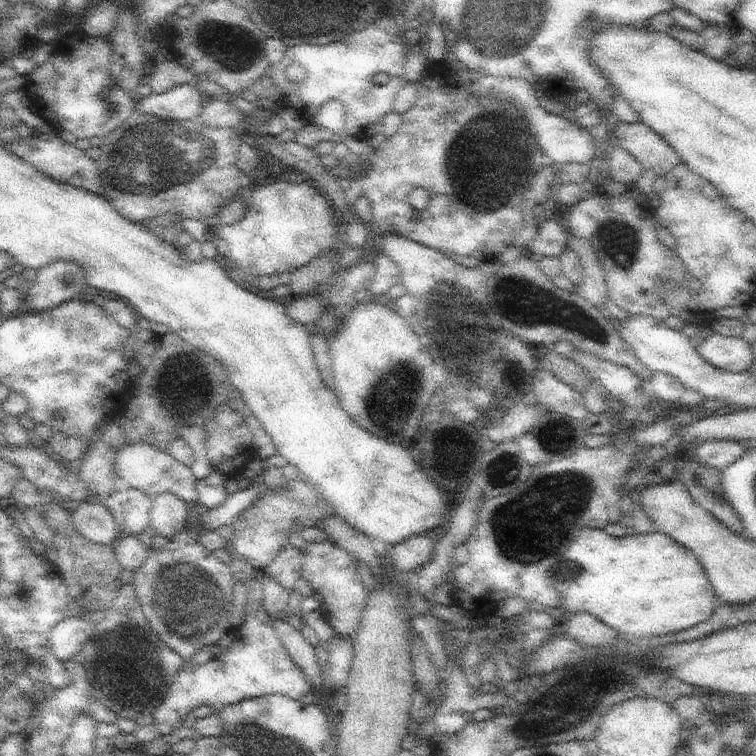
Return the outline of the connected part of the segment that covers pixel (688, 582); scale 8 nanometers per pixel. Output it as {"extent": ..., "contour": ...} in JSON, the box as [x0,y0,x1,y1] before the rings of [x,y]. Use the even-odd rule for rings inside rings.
{"extent":[549,527,721,639],"contour":[[[592,527],[583,528],[583,530],[580,531],[580,534],[572,541],[568,550],[560,556],[560,560],[556,563],[556,566],[549,571],[549,581],[556,589],[556,592],[561,599],[561,607],[564,609],[565,614],[563,619],[570,615],[575,615],[576,613],[588,613],[595,616],[599,621],[615,628],[618,634],[630,634],[640,638],[657,639],[664,635],[679,633],[680,631],[695,627],[697,624],[706,622],[712,614],[714,614],[714,610],[716,610],[721,603],[706,576],[704,567],[700,564],[700,561],[696,556],[693,555],[693,552],[689,551],[685,546],[682,546],[675,540],[672,540],[670,536],[664,534],[664,532],[660,530],[647,535],[638,535],[634,531],[631,531],[628,536],[613,537],[603,529]]]}

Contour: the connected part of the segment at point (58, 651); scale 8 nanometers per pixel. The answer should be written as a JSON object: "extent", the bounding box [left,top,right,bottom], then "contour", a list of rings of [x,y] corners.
{"extent":[51,617,97,662],"contour":[[[68,617],[51,630],[54,654],[62,662],[78,656],[84,645],[92,638],[97,624],[78,617]]]}

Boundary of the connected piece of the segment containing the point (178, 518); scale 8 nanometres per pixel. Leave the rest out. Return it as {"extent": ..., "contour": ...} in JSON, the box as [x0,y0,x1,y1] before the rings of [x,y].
{"extent":[151,493,190,537],"contour":[[[162,493],[151,499],[151,524],[156,528],[157,534],[173,537],[187,526],[190,504],[170,493]]]}

